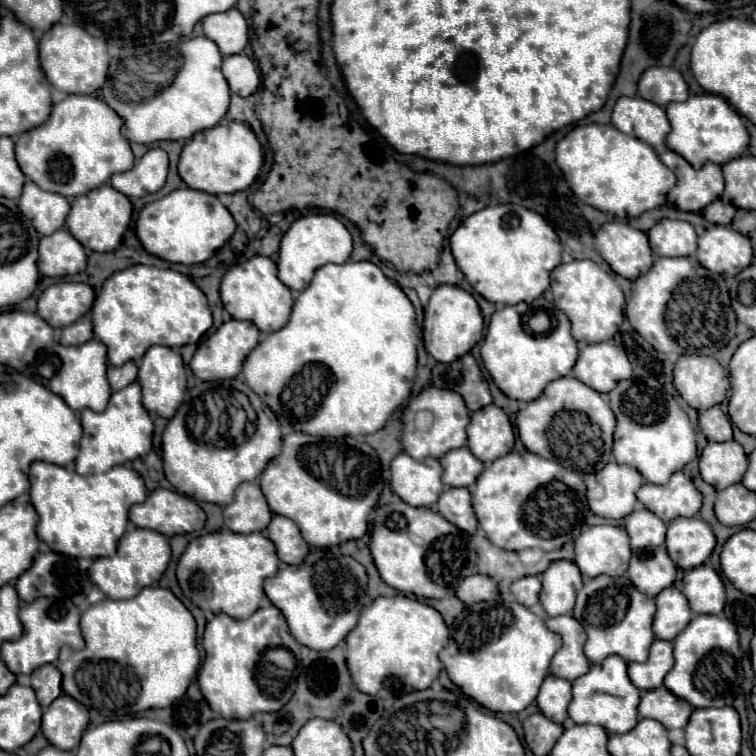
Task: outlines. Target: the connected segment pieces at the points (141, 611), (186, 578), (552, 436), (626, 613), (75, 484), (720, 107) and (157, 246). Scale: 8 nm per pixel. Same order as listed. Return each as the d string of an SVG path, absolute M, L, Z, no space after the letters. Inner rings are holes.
M142 588L138 596L130 600L102 600L88 606L80 618L82 636L86 648L74 652L68 646L60 650L56 666L62 672L62 690L90 710L90 720L94 726L120 720L124 716L134 716L148 708L166 708L174 700L186 694L198 666L201 664L200 652L196 648L196 622L192 612L166 588Z
M224 528L194 538L178 562L176 576L182 592L202 610L224 612L236 620L244 620L260 608L264 596L262 584L268 576L276 574L278 564L276 546L270 538L260 532L240 536Z
M574 376L552 380L540 398L528 402L526 408L518 412L516 428L522 444L530 452L556 460L578 474L596 472L612 460L612 434L616 428L614 412L600 392Z
M598 576L590 578L576 596L574 618L584 624L588 640L584 644L584 654L592 664L600 664L606 656L618 654L628 662L644 662L648 658L648 648L654 642L652 620L656 614L654 598L644 596L634 588L628 576L610 578Z
M32 462L30 466L30 502L40 522L36 534L50 550L72 558L114 556L116 544L128 526L128 510L132 504L146 500L142 476L128 466L116 466L104 474L80 476L74 470L50 462Z
M702 94L690 96L686 102L668 104L666 114L670 120L670 134L666 138L666 146L676 154L684 156L694 168L712 160L714 164L724 164L736 156L742 156L748 150L748 130L738 116L738 112L718 94Z
M192 188L174 190L164 198L146 204L136 222L136 234L146 252L182 264L206 262L234 236L234 232L236 222L228 208L216 196Z

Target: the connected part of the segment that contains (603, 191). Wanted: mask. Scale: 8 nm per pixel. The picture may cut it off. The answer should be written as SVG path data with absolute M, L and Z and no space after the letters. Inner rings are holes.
M604 124L572 128L556 144L556 164L582 202L618 218L636 218L646 210L662 206L668 190L676 184L674 172L660 162L650 144Z

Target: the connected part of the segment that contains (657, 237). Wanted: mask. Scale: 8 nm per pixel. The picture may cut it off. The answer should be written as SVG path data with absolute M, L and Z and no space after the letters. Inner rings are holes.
M660 220L648 238L656 256L692 256L696 250L696 232L684 220Z

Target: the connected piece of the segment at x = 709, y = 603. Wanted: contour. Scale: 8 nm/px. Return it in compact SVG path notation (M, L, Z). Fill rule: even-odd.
M702 564L700 568L684 574L684 596L692 602L696 614L720 614L726 604L726 592L720 576L712 566Z

